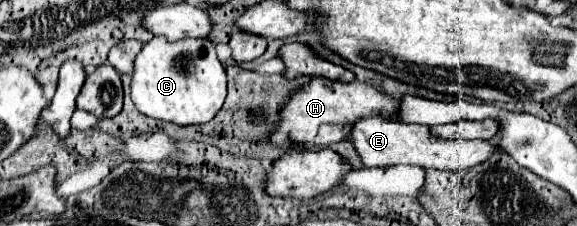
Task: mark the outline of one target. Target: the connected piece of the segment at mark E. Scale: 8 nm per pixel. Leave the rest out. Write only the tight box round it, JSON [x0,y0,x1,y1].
[349,117,493,171]

